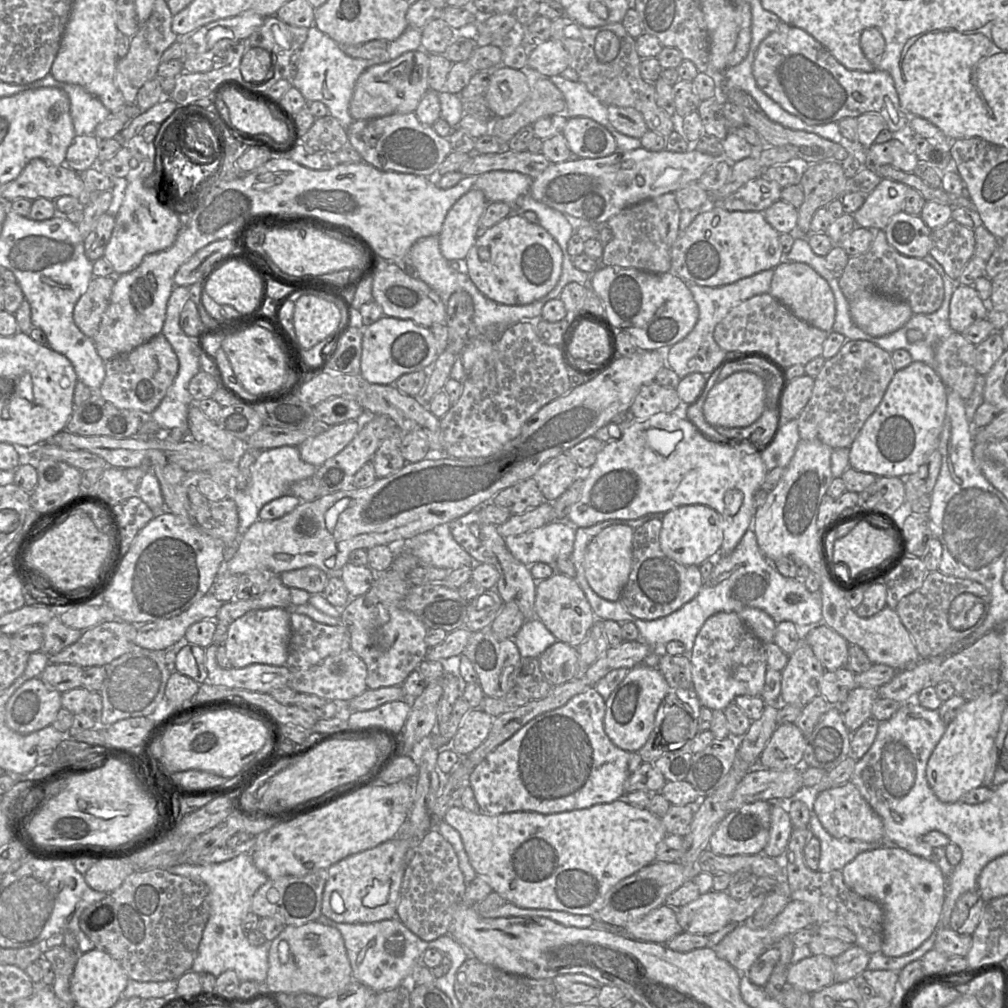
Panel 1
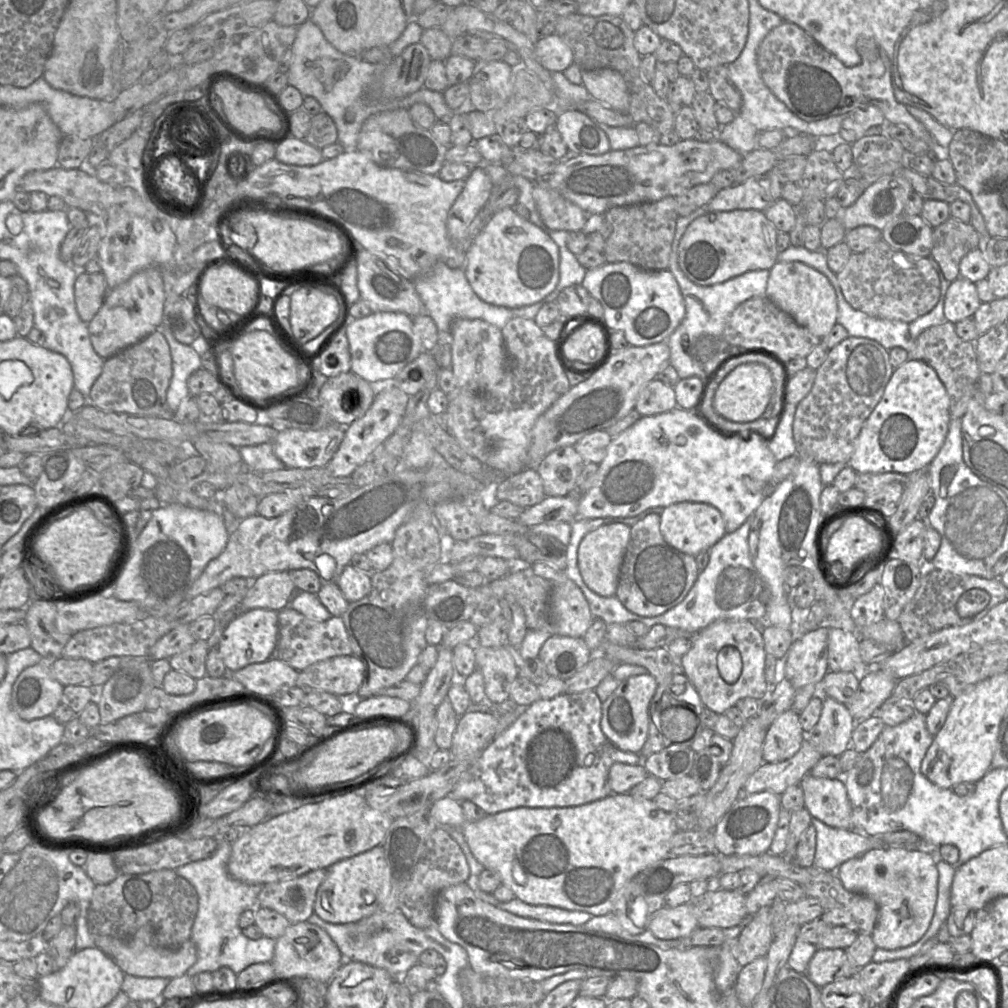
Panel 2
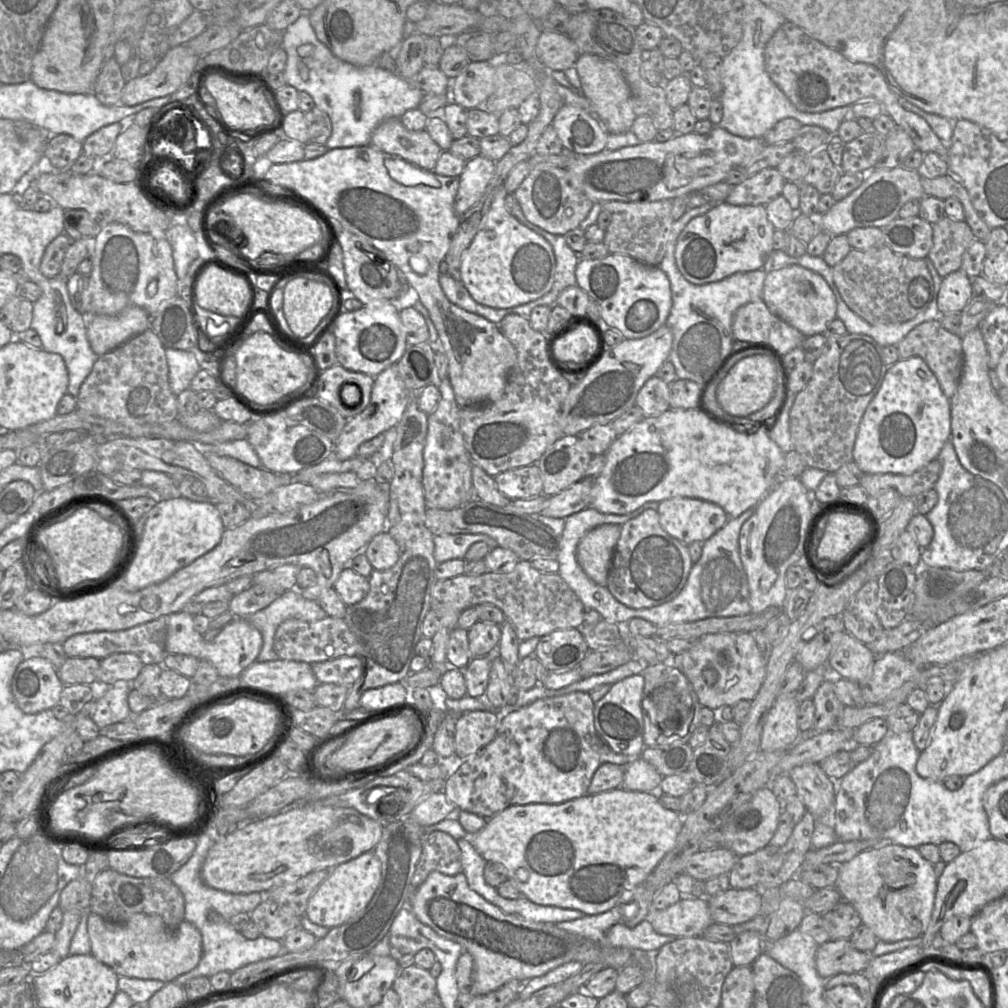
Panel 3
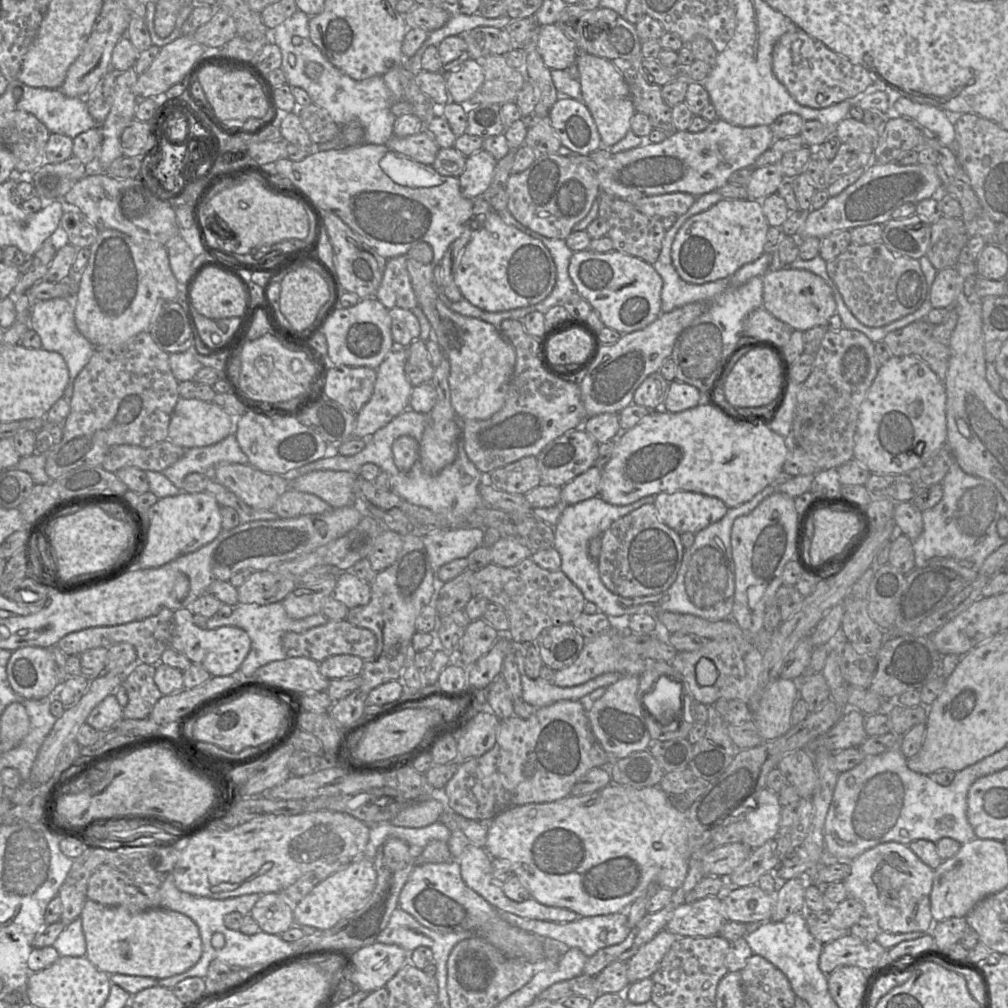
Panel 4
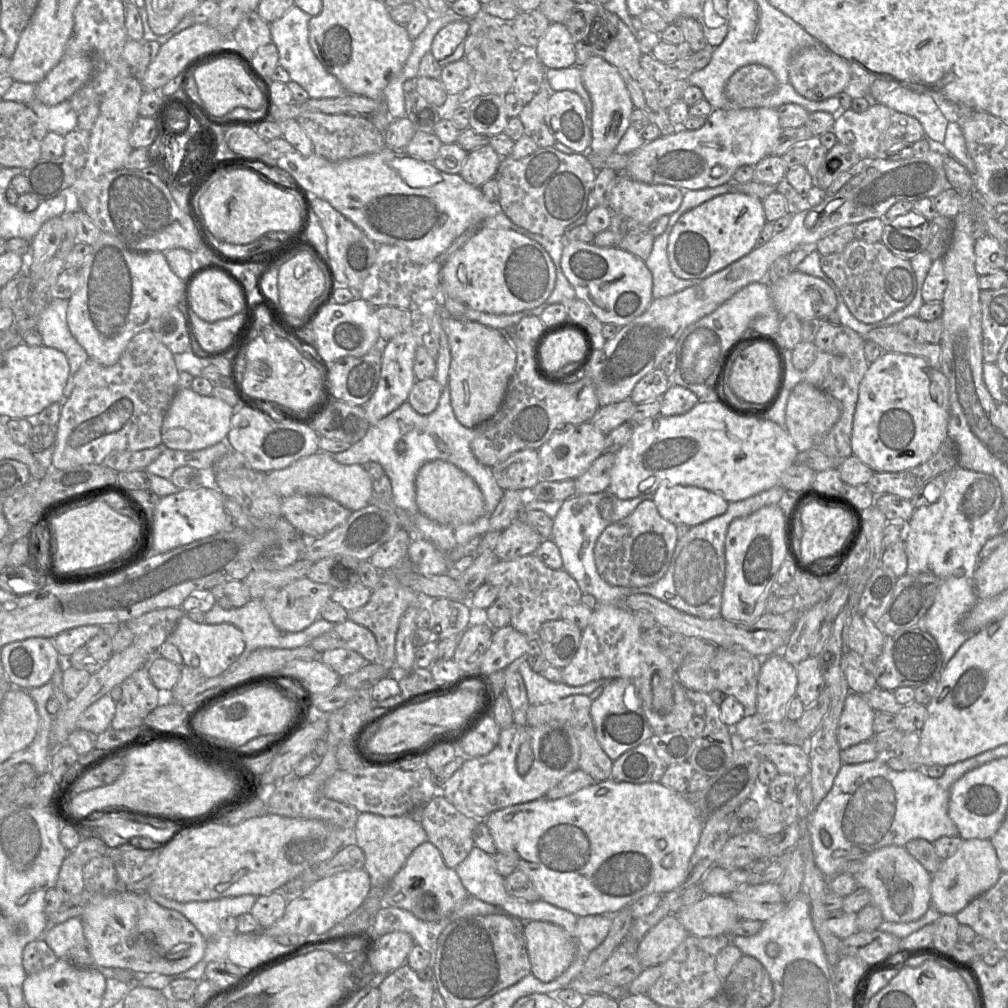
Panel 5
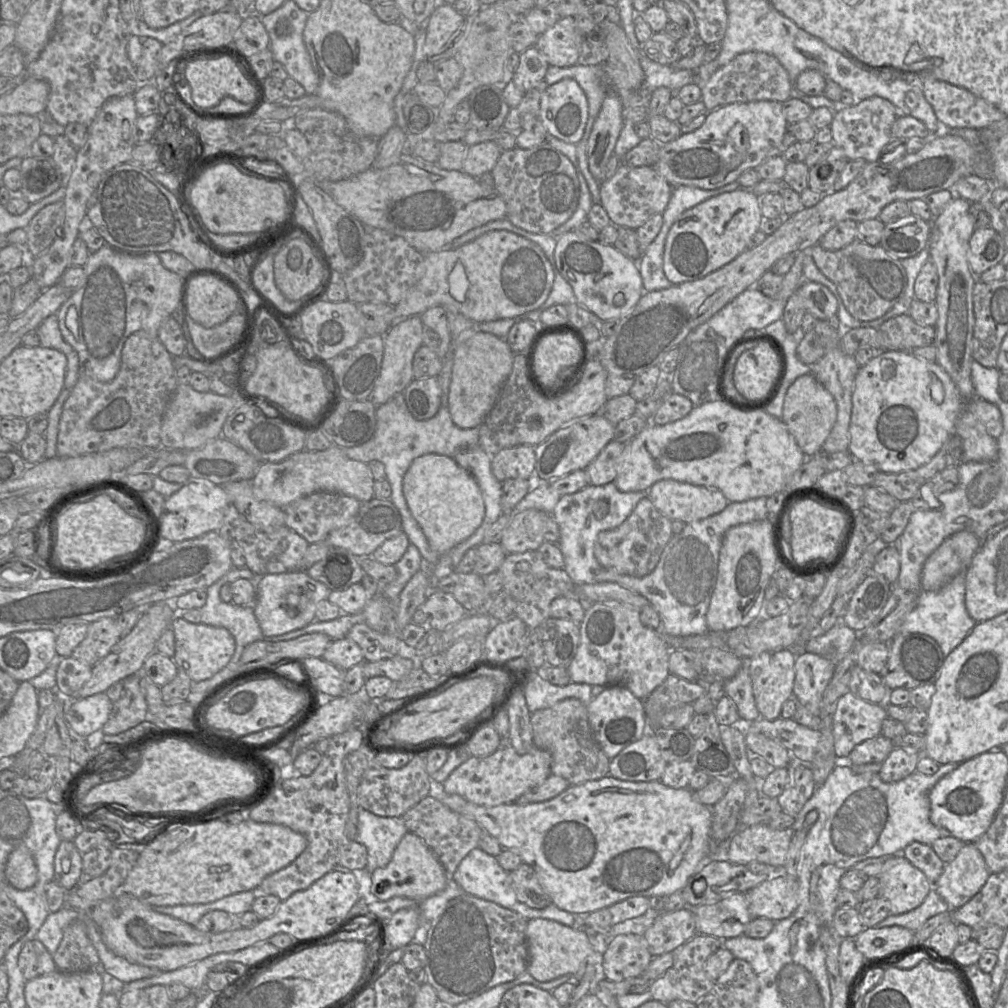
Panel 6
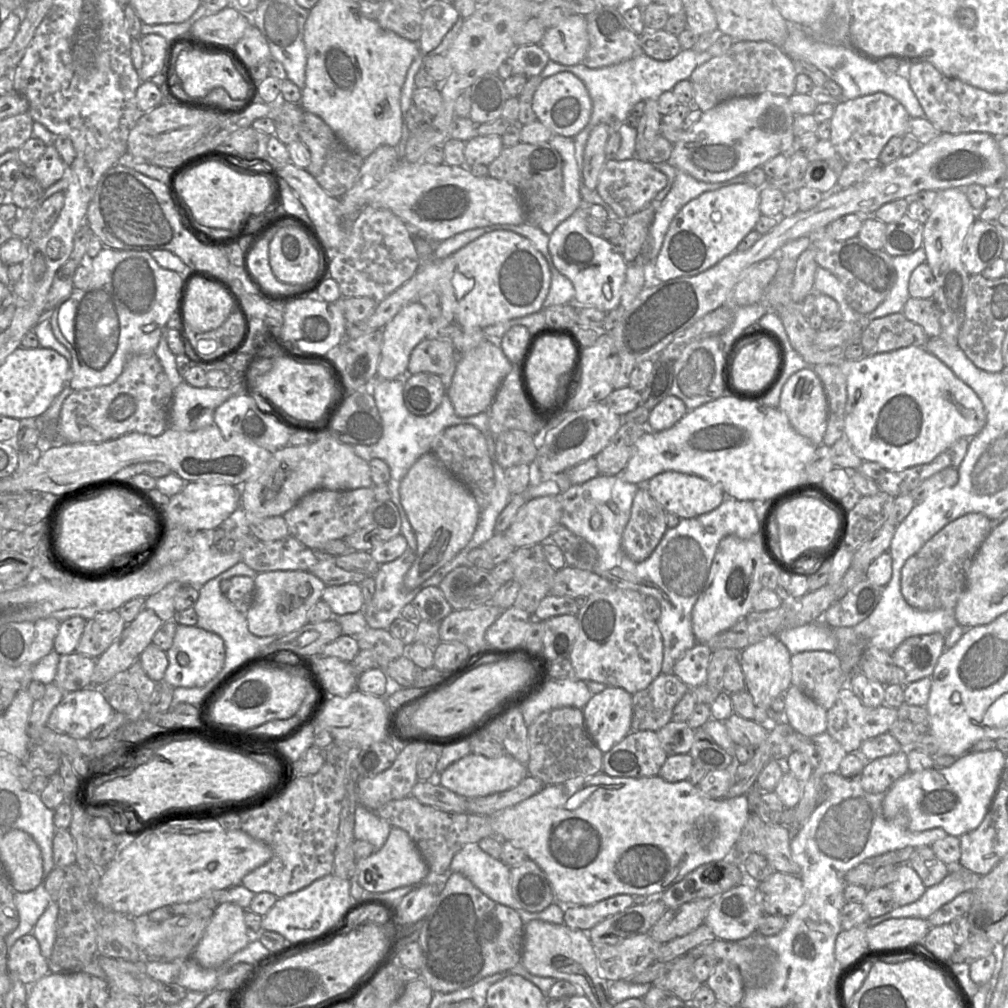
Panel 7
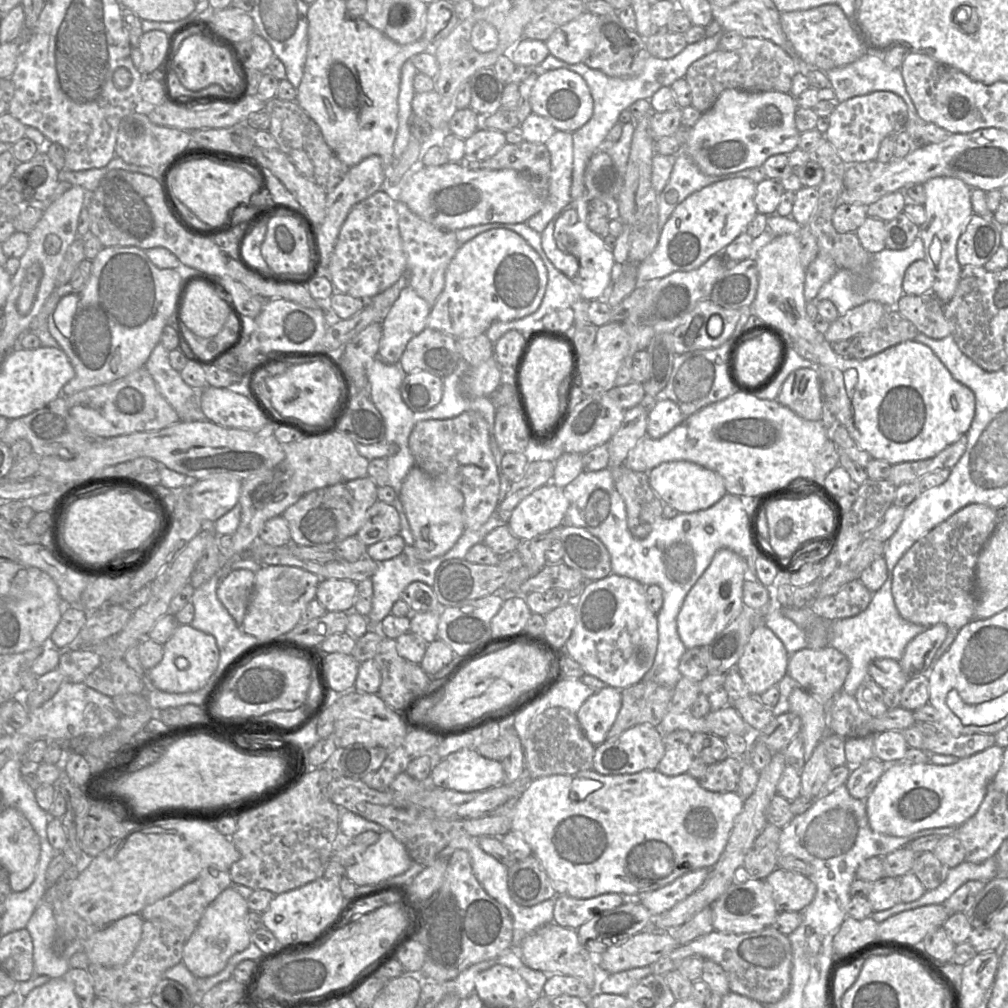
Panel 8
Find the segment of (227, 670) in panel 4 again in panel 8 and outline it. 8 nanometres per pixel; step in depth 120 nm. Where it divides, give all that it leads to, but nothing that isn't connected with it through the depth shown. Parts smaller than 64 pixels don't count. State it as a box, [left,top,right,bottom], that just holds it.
[145,624,219,693]

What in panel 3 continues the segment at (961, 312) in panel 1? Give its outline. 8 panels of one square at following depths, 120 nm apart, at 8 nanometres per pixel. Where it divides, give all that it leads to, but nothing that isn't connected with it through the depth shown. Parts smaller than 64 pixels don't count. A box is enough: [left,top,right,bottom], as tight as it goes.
[938,269,973,314]

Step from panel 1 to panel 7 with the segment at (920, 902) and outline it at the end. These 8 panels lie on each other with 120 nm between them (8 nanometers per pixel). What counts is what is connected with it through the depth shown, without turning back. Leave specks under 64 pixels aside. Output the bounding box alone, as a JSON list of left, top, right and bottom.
[889,863,927,906]

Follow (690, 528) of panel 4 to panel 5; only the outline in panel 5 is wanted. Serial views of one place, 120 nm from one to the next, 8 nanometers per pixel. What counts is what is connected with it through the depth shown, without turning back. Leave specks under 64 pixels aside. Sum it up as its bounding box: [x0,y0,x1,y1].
[653,485,729,527]

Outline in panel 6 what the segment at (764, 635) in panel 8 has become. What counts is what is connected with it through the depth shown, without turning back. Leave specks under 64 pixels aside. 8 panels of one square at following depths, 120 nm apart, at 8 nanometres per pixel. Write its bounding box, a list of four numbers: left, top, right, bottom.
[747,649,795,720]

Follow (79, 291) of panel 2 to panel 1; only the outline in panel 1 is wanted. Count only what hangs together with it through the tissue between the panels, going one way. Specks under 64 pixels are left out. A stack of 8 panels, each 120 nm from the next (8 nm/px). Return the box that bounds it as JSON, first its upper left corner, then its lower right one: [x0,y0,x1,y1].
[74,276,115,338]

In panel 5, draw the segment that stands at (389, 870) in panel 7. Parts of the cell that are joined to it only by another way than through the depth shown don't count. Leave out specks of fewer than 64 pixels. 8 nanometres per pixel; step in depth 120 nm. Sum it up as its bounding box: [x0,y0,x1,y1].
[383,841,469,921]

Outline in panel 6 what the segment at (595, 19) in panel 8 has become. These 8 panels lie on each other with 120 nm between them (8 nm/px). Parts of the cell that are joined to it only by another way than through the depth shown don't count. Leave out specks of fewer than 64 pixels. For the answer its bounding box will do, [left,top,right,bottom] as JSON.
[535,17,581,68]

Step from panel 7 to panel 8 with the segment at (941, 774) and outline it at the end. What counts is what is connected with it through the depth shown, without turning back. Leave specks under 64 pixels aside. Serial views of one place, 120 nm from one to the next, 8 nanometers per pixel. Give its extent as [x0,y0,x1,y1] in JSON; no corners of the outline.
[865,744,1004,837]

